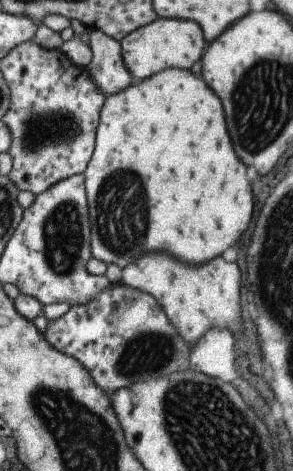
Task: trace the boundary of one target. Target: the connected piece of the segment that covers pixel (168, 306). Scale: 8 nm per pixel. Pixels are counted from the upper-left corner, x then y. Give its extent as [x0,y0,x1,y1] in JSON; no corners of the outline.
[120,254,241,349]

